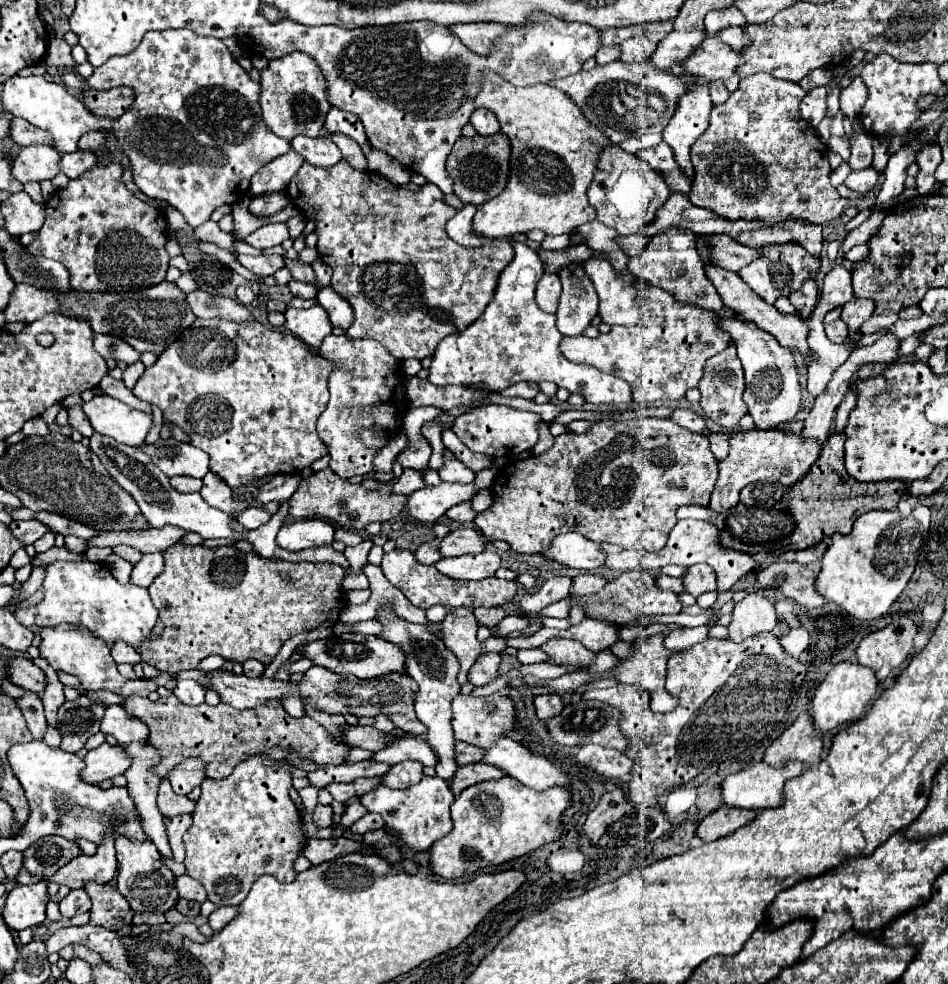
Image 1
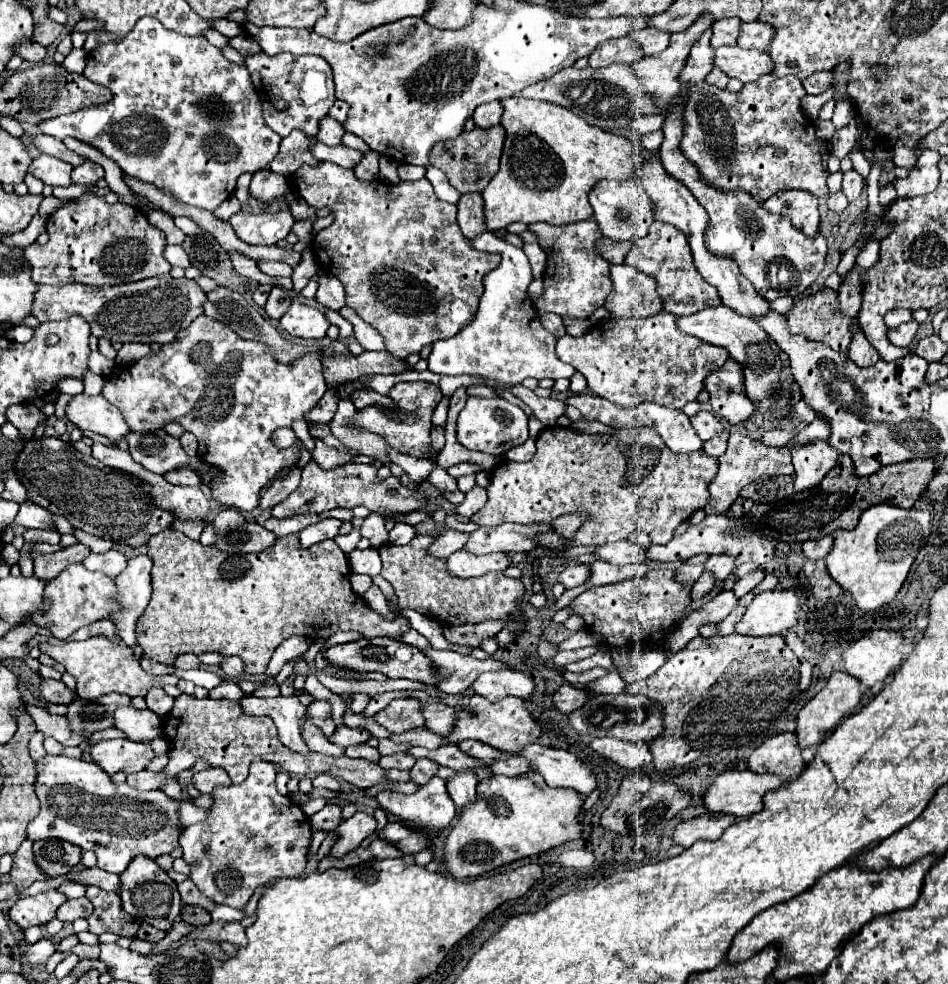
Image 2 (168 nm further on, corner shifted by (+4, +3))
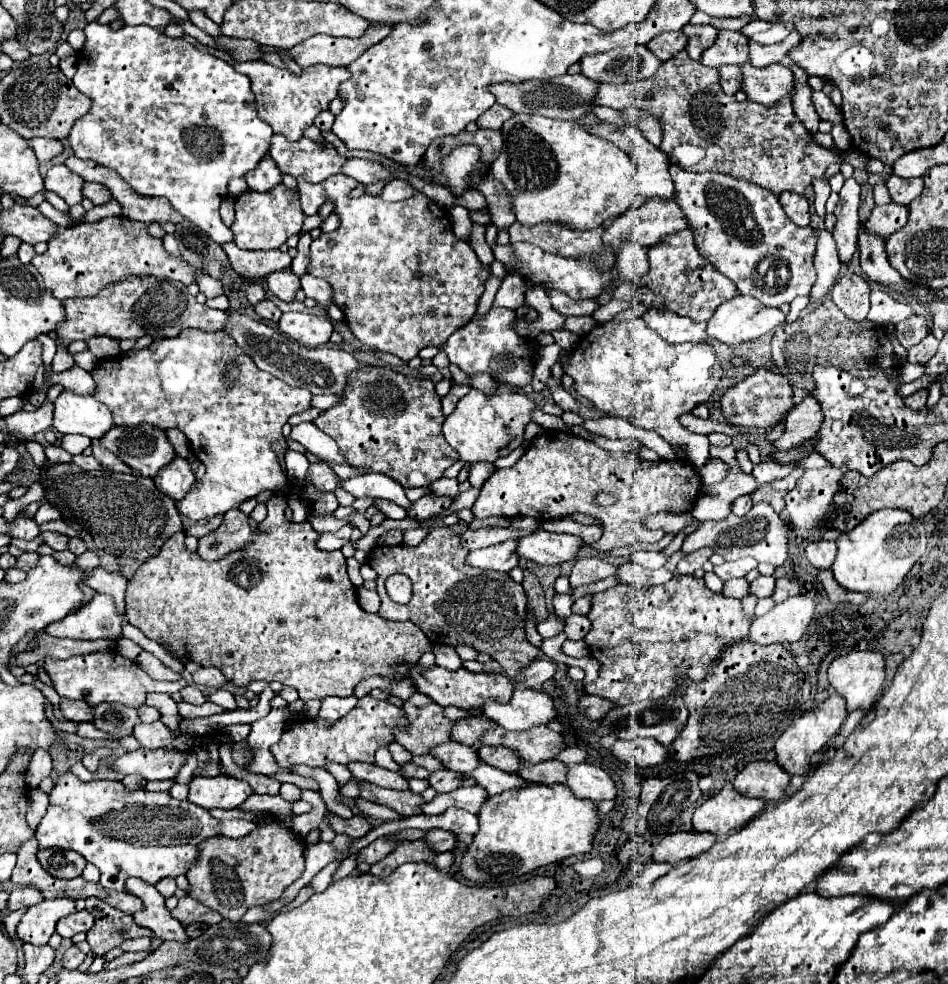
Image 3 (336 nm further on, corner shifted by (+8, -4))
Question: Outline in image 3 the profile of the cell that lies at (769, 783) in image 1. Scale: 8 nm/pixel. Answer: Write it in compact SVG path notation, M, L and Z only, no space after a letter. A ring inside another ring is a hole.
M727 784L717 796L703 802L693 814L693 830L709 832L719 838L741 830L751 818L763 810L765 802L759 798L745 798Z

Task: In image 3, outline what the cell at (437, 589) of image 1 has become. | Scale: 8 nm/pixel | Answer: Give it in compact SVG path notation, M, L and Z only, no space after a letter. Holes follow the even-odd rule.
M435 528L419 546L375 546L369 554L369 564L377 572L377 592L381 596L379 616L387 620L411 620L417 624L433 644L471 646L477 652L489 654L501 664L505 674L523 680L521 672L539 654L525 638L527 598L521 584L513 582L509 574L471 568L465 564L467 552L461 546L461 536L449 528ZM395 574L407 574L413 582L413 596L409 604L393 602L383 584Z

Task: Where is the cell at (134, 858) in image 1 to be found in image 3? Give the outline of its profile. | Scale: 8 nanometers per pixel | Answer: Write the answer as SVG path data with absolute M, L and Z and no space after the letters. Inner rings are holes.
M131 878L127 880L127 890L139 896L145 904L143 912L133 914L139 926L153 930L153 934L161 940L177 940L181 944L187 944L189 938L185 934L185 926L179 920L171 918L169 910L165 908L165 898L155 890L155 886L145 884L139 878Z

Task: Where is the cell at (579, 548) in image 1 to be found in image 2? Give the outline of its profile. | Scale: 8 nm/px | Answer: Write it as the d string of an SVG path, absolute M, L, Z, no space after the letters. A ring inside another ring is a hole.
M615 541L615 543L603 543L597 545L593 555L601 561L609 561L615 565L623 563L643 563L645 561L645 549L641 545L629 543L629 541Z

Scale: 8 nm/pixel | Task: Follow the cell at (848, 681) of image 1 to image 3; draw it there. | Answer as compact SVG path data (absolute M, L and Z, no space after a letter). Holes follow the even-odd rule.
M839 694L829 696L821 706L807 712L805 716L797 718L777 740L775 740L775 752L777 752L777 764L785 768L791 776L801 776L809 770L813 764L813 756L821 752L821 748L839 732L843 720L847 716L845 700Z

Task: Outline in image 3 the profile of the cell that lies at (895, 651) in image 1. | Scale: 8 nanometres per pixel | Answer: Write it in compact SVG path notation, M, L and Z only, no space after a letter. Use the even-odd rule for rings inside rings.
M851 652L845 656L837 656L827 670L827 680L833 690L845 698L847 712L853 712L857 708L869 710L885 682L885 660L879 652Z

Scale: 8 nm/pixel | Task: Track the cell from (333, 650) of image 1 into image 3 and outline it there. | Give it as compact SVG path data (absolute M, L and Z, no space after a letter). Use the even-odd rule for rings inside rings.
M413 666L409 672L409 678L415 682L415 686L421 694L433 698L443 708L455 706L455 708L471 710L471 708L481 708L487 700L495 700L499 704L505 704L507 700L511 700L513 690L515 690L515 684L505 674L489 674L489 672L475 674L475 672L465 670L465 668L445 670L445 668L435 666L431 670L421 670L419 666Z

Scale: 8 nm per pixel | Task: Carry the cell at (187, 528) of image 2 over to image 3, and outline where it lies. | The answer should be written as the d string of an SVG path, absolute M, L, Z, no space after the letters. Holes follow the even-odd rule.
M217 514L217 516L213 516L207 524L195 524L195 538L207 536L207 534L213 532L215 528L219 528L221 522L223 522L223 514Z

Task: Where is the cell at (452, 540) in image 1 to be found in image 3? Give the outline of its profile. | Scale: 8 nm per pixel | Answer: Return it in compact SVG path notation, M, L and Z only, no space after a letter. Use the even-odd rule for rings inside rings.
M539 530L539 532L519 540L517 554L521 558L533 560L537 564L563 564L567 560L577 558L579 550L583 546L585 544L579 536L551 534L551 532Z

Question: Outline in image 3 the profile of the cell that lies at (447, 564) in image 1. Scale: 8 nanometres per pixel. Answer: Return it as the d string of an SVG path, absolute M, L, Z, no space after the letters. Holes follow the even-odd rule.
M505 540L483 550L473 550L467 556L467 564L481 570L491 568L497 572L509 572L519 564L519 556L515 556L515 540Z

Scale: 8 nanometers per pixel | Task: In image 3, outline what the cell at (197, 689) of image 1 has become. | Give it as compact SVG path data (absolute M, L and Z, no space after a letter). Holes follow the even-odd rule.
M187 686L187 688L183 688L179 694L181 694L181 698L183 698L185 702L195 704L195 706L201 706L201 704L205 702L205 696L203 696L203 692L201 692L197 686Z

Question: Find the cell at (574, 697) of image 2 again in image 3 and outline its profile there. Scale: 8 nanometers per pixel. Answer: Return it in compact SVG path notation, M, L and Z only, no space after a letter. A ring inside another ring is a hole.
M585 694L581 700L579 700L579 708L585 712L587 718L591 720L601 720L615 704L611 704L609 700L603 700L599 696L589 696Z

